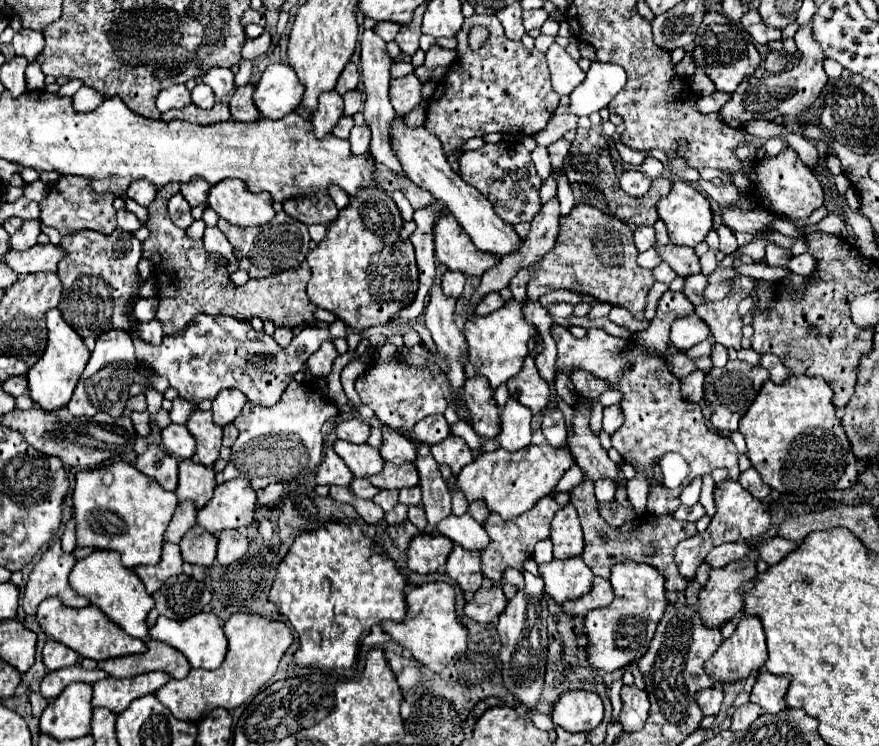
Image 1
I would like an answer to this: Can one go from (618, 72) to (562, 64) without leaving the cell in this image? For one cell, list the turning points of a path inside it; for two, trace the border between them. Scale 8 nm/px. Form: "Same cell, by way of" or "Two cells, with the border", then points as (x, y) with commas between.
Two cells, with the border (568, 96), (585, 80), (586, 73)

